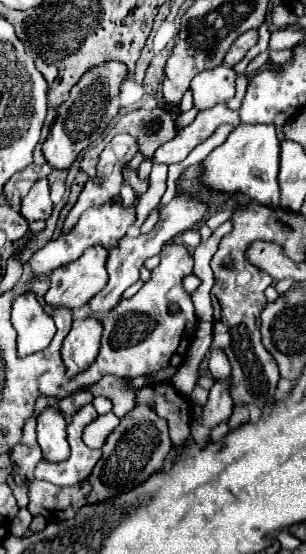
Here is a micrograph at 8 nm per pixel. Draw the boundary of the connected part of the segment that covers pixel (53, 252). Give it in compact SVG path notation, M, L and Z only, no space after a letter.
M106 204L106 207L92 207L92 209L88 209L88 211L80 217L78 225L76 225L70 233L62 235L60 239L52 239L48 245L44 245L40 251L36 251L36 253L32 255L32 259L28 261L30 273L32 273L34 277L52 273L52 271L58 269L58 267L76 261L76 259L78 259L86 249L90 249L90 247L96 247L96 245L108 247L108 243L110 243L112 239L122 239L122 237L126 235L128 227L130 227L130 225L134 223L134 219L136 219L136 213L134 213L134 211L136 211L134 207L124 209L122 204Z

